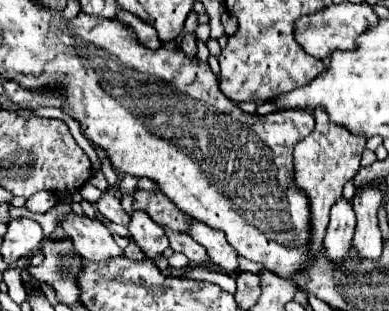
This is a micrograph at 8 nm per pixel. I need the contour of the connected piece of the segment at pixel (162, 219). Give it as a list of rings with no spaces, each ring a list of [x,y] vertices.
[[[137,190],[133,194],[133,210],[147,212],[153,222],[157,222],[159,226],[169,228],[173,232],[189,230],[187,216],[171,200],[165,200],[165,196],[161,196],[161,192],[157,192],[157,190],[151,190],[151,192]]]

